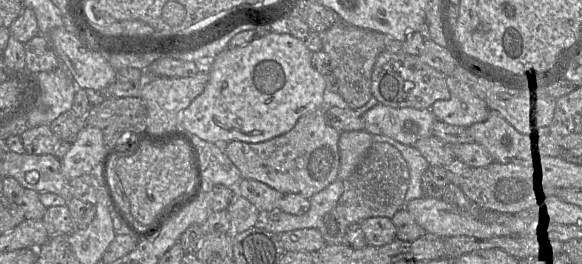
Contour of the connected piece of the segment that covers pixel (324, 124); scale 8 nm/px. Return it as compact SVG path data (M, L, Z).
M325 109L303 115L287 133L259 143L247 143L238 140L221 144L223 151L240 170L243 179L253 179L283 193L300 194L311 198L336 179L340 169L339 137L341 132L331 127L325 116Z

